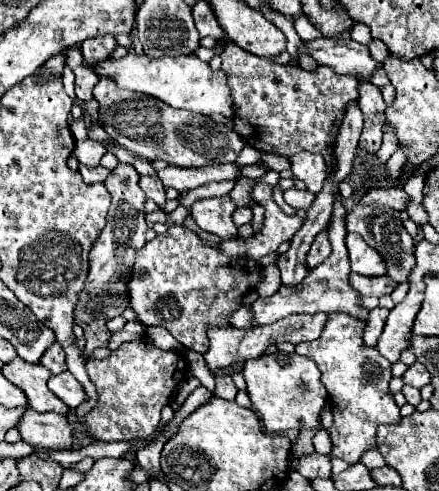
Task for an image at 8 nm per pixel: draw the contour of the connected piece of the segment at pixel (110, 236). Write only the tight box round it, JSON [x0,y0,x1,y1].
[75,163,145,359]

